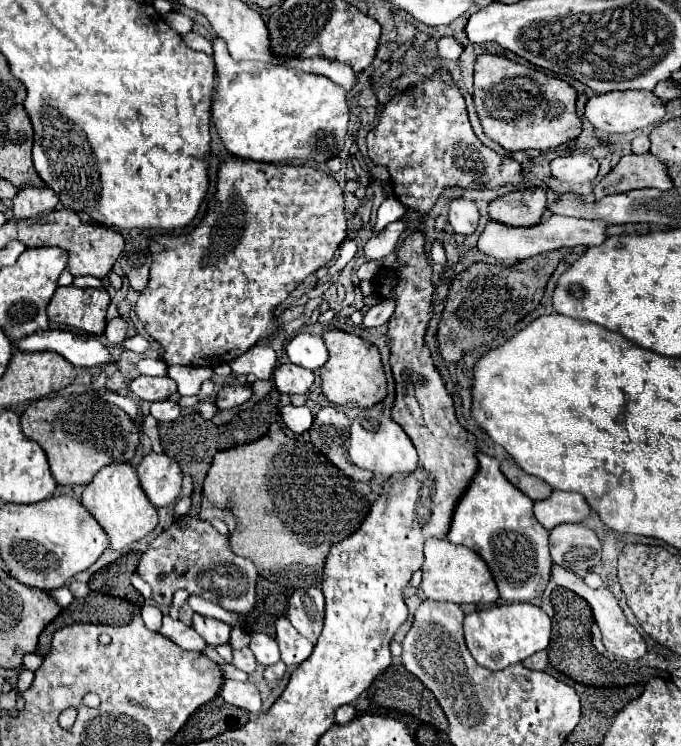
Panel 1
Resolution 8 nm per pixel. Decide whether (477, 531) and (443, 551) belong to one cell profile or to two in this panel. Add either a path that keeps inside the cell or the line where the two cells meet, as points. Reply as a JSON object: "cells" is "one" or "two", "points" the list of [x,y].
{"cells":"two","points":[[446,538],[453,544],[468,546],[487,563],[492,577],[498,586],[500,598]]}

